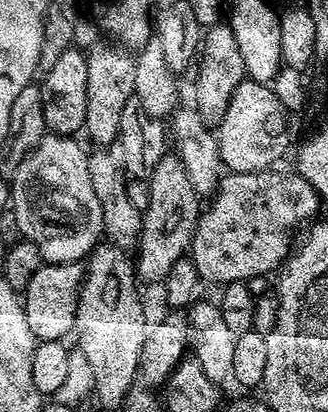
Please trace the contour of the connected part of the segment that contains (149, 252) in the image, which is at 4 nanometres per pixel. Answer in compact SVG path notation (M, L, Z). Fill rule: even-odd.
M177 155L162 157L148 180L151 194L148 207L142 215L142 230L138 236L136 273L146 283L165 282L168 271L172 269L172 263L189 250L190 240L194 238L194 228L198 226L200 198L192 189L184 163Z

